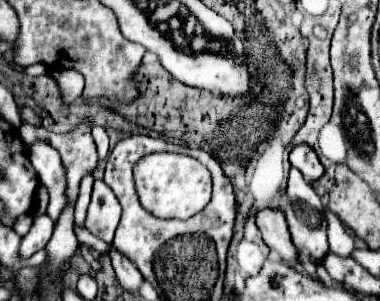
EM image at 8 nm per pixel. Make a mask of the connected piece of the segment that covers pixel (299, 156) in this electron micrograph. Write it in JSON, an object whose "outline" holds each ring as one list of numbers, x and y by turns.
{"outline":[[298,144,290,150,290,164,302,172,306,180,318,180,324,174,324,166,320,164,316,152,308,144]]}

